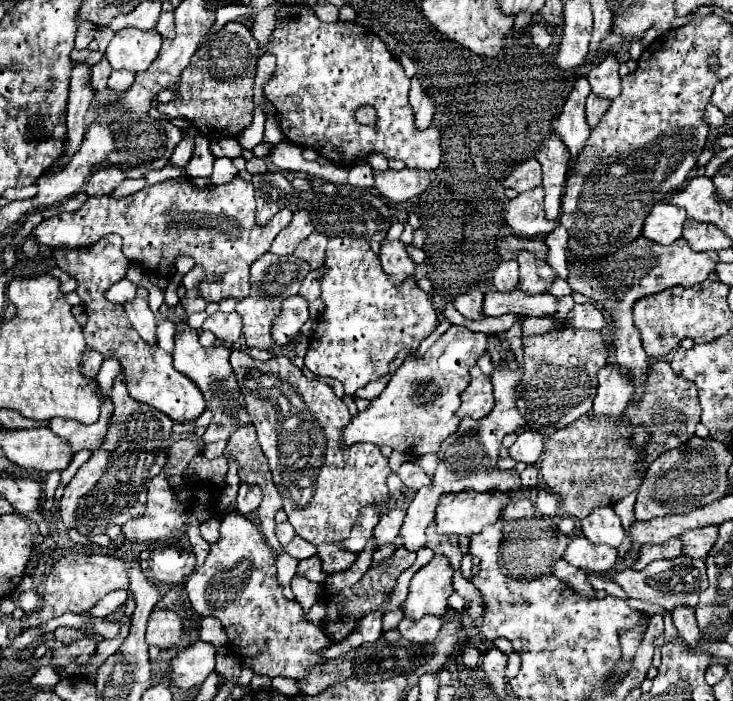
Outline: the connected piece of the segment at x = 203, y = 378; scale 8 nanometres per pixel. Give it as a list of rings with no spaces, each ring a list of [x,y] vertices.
[[[187,329],[181,335],[175,337],[175,349],[173,349],[173,365],[177,371],[187,375],[203,393],[207,409],[213,413],[211,423],[207,425],[207,431],[203,435],[203,443],[211,441],[227,441],[231,433],[237,431],[239,425],[253,425],[251,415],[247,415],[247,409],[243,407],[243,393],[239,391],[235,373],[229,365],[229,351],[227,347],[211,347],[205,349],[199,345],[199,337],[195,329]]]

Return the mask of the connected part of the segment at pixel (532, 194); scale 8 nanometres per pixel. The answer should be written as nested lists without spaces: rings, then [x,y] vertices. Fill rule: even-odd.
[[[543,187],[519,193],[507,203],[505,223],[515,235],[533,239],[537,235],[547,235],[557,223],[551,223],[543,215]]]

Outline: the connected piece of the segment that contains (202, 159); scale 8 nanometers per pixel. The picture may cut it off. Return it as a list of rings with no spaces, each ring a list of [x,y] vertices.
[[[197,133],[195,135],[195,151],[193,151],[193,157],[191,157],[189,165],[185,167],[187,175],[191,175],[191,177],[209,177],[211,175],[211,169],[213,169],[213,161],[215,161],[215,157],[211,155],[209,139]]]

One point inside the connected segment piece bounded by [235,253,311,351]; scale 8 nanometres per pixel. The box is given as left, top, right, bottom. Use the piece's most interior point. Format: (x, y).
(273, 278)

